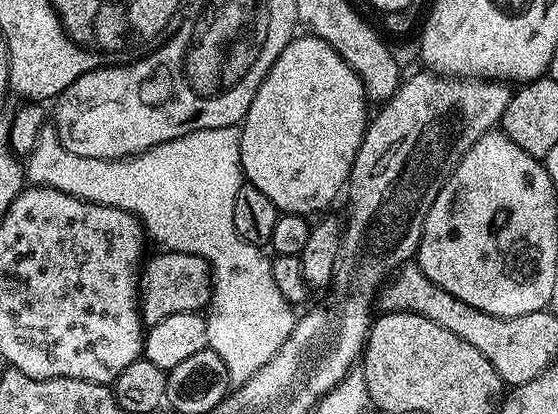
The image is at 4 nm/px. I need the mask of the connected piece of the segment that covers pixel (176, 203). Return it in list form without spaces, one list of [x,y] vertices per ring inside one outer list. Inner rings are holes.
[[[45,126],[36,147],[27,156],[25,179],[38,188],[54,188],[92,204],[113,206],[136,216],[148,239],[171,252],[195,254],[209,263],[213,277],[211,311],[207,319],[209,348],[226,363],[231,385],[246,384],[263,366],[271,362],[287,342],[295,325],[294,309],[279,292],[270,257],[254,244],[248,244],[235,230],[235,194],[243,183],[241,170],[241,128],[212,128],[163,142],[149,152],[124,160],[96,160],[72,156],[57,136],[56,127]]]

